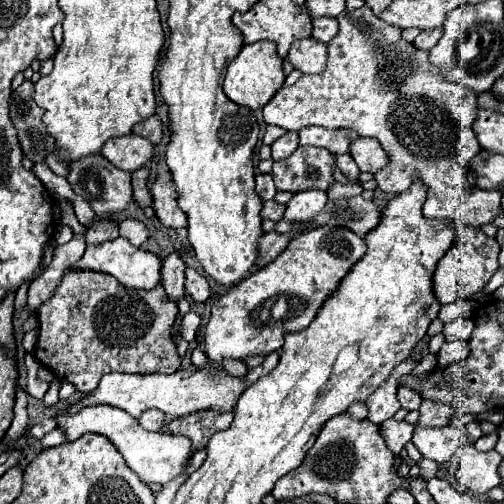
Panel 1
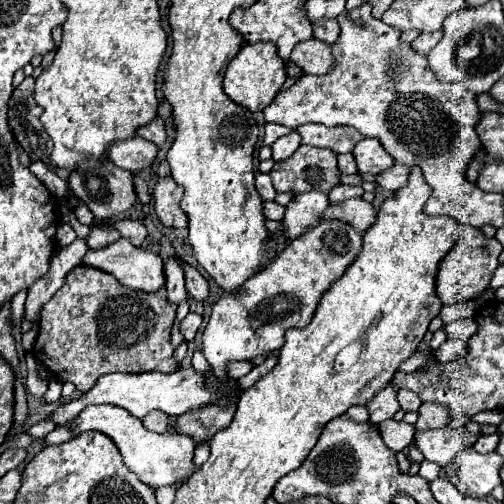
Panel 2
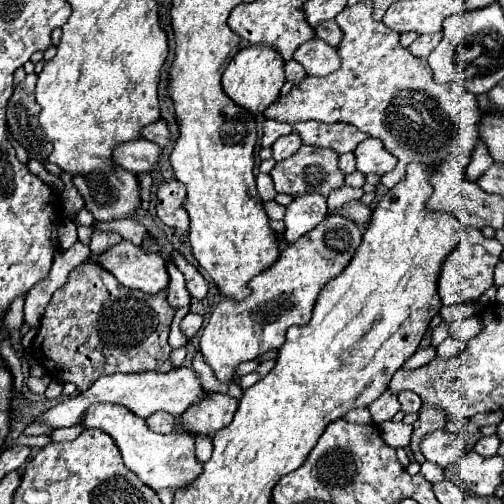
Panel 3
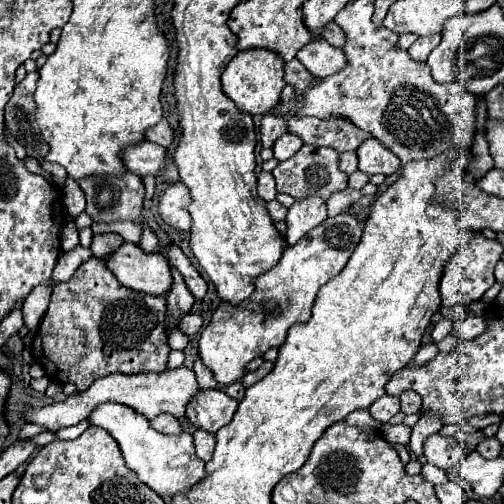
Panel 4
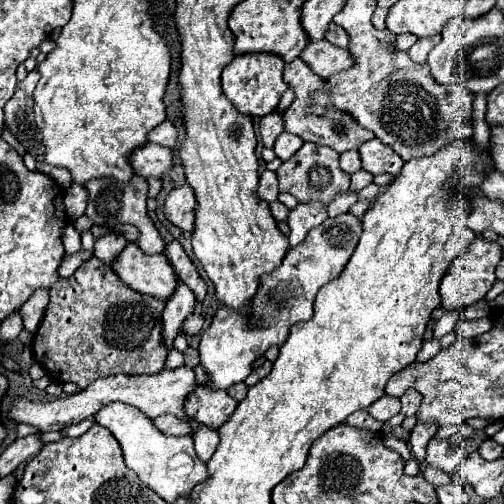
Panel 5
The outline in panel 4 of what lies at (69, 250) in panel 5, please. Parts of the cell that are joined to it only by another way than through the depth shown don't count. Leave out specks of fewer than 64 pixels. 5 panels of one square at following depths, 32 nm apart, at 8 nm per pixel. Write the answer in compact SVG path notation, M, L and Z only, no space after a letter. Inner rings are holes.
M72 220L64 222L64 228L60 228L60 242L62 242L64 252L70 252L78 246L78 228Z

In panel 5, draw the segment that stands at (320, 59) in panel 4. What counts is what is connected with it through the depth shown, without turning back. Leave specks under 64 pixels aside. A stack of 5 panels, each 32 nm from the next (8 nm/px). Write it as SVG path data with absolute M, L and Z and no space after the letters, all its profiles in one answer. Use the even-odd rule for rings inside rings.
M318 40L316 44L308 44L298 58L304 60L304 64L308 64L308 68L320 78L330 78L332 74L350 68L354 62L344 48L332 46L328 44L328 40Z

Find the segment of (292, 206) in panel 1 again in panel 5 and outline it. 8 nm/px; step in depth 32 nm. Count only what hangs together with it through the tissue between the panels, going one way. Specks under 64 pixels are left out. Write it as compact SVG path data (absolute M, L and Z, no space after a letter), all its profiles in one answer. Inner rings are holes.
M320 200L298 202L298 206L292 208L290 216L288 216L288 226L290 226L288 242L290 242L290 246L300 244L304 240L304 236L312 228L316 228L318 224L322 224L326 218L328 218L326 206L320 204Z

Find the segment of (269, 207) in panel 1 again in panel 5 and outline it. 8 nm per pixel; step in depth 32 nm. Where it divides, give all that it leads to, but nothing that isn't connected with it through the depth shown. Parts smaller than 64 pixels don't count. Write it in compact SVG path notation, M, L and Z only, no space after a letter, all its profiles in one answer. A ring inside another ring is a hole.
M274 200L274 202L270 202L270 212L272 212L272 216L274 216L276 222L284 222L284 220L288 218L288 212L290 212L290 210L288 210L282 202Z

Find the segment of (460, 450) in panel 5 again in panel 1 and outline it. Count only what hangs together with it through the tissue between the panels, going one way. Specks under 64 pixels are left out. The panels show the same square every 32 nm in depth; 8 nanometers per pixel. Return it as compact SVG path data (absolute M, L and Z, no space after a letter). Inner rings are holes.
M448 424L444 428L420 428L416 426L412 442L424 458L444 464L464 444L464 430Z

